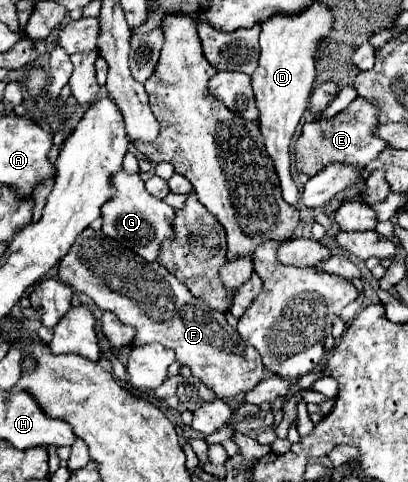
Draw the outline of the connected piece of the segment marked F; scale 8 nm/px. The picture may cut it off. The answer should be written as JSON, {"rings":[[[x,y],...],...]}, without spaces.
{"rings":[[[86,228],[76,238],[72,250],[58,266],[58,278],[90,296],[100,310],[114,312],[122,324],[134,326],[138,332],[134,346],[160,342],[166,348],[172,348],[176,360],[182,366],[188,366],[192,376],[204,382],[216,398],[224,402],[244,402],[244,394],[262,380],[264,364],[260,354],[228,326],[222,312],[212,310],[194,298],[164,266],[144,262],[144,258],[122,248],[102,230],[96,232]]]}

